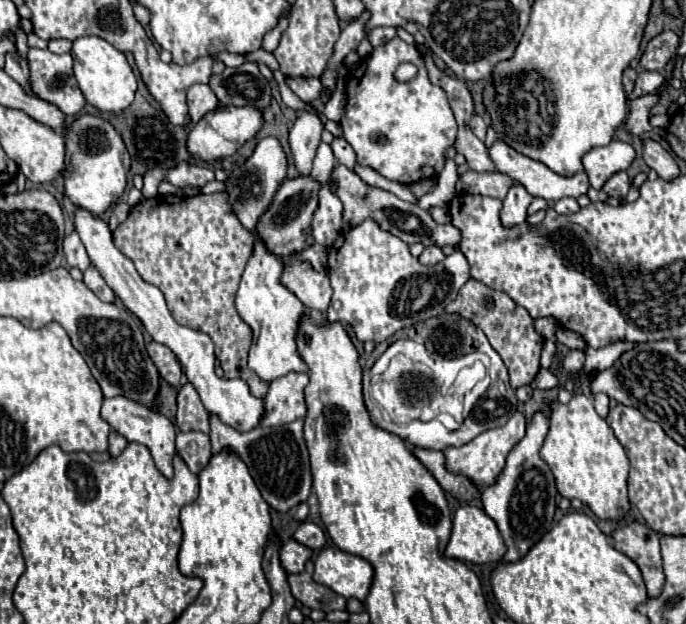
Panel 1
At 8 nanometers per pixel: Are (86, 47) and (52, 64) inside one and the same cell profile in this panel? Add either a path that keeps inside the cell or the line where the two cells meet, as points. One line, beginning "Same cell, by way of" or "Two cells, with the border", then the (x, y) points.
Two cells, with the border (69, 54), (74, 58), (74, 75), (75, 78), (78, 80), (78, 85), (80, 86), (80, 89), (82, 90), (84, 97), (86, 98), (88, 107)

